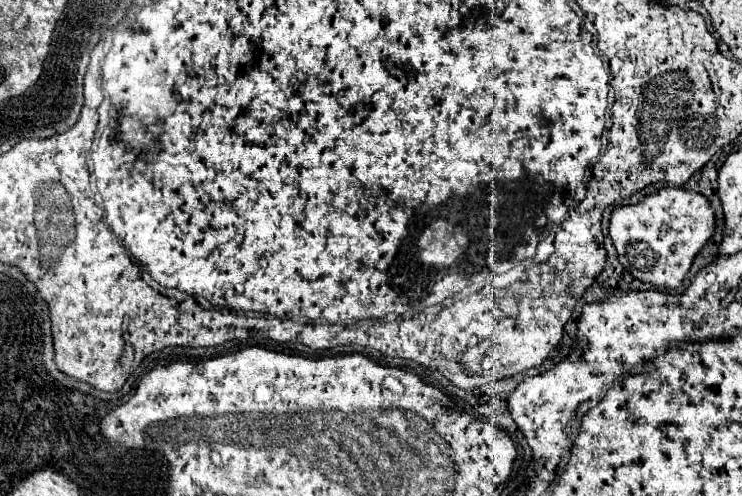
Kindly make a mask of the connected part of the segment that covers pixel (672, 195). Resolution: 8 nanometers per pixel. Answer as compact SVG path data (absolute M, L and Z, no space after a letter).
M661 188L653 196L645 196L645 200L635 206L617 208L611 216L609 234L619 254L619 262L633 278L675 290L683 284L697 252L713 236L713 228L715 214L707 198L681 188Z

